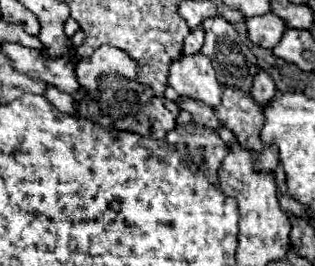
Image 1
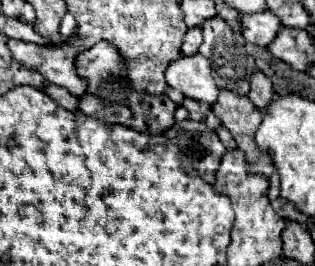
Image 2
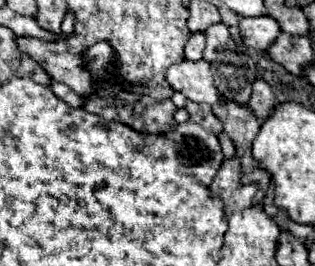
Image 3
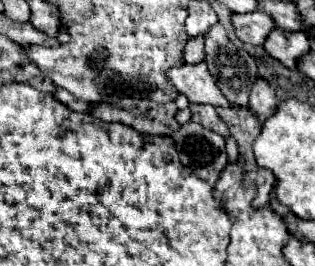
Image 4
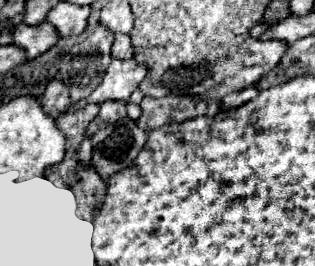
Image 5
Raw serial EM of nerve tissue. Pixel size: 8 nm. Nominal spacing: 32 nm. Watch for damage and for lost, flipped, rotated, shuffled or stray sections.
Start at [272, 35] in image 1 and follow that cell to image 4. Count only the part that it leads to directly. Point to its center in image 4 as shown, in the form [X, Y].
[252, 28]

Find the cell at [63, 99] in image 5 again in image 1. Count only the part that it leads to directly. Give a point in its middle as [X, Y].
[263, 89]

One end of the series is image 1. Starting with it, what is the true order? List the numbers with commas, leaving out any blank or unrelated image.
1, 2, 3, 4, 5

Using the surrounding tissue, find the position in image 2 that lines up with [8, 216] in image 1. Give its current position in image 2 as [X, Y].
[2, 209]

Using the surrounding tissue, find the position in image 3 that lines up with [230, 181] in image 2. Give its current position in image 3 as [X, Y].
[226, 184]

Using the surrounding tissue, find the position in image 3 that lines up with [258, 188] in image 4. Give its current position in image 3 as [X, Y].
[253, 192]

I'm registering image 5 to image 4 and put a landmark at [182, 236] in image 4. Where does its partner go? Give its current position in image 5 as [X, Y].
[135, 229]

